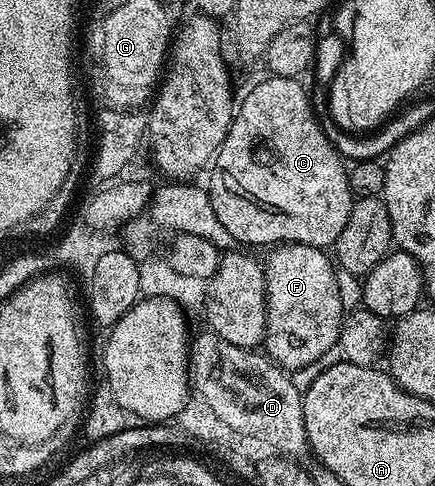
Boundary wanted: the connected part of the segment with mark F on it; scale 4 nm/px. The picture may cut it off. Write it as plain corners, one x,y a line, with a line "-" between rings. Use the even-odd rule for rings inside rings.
284,243
265,259
267,272
266,354
288,372
311,365
339,342
345,312
337,289
337,267
324,248

